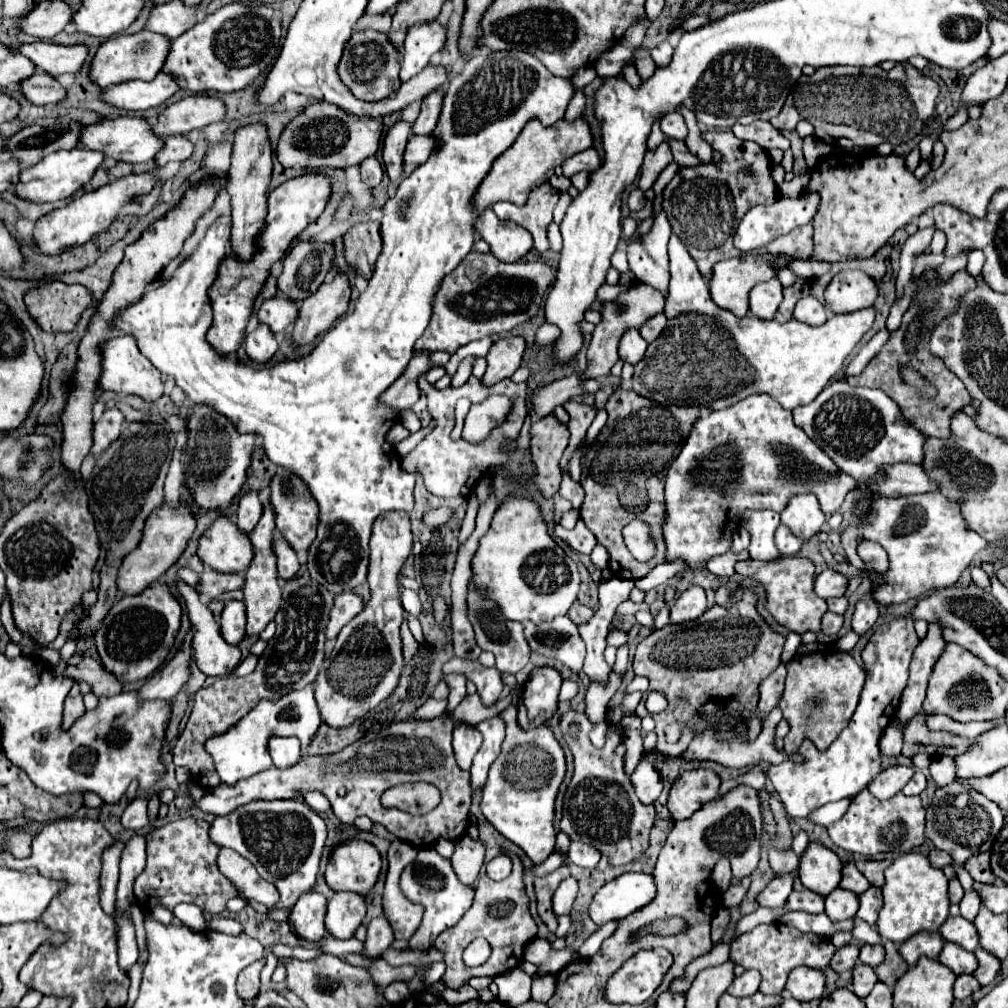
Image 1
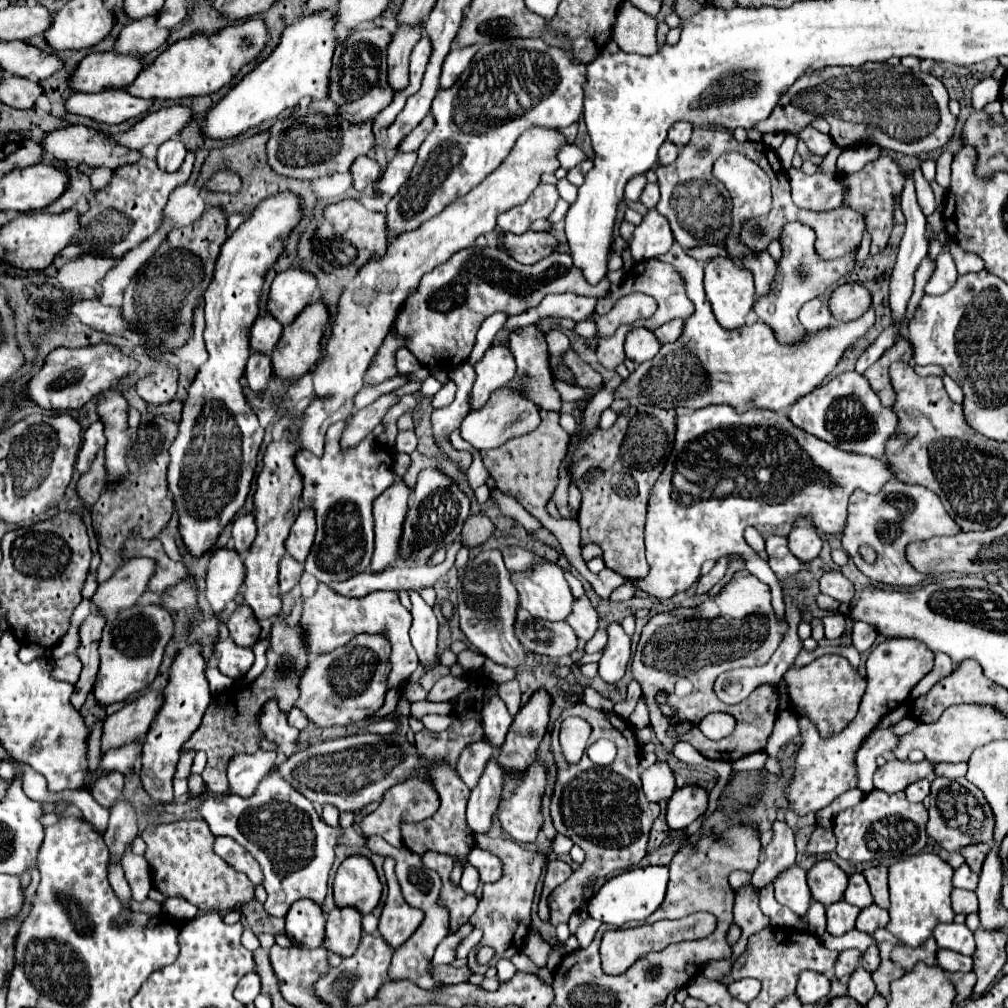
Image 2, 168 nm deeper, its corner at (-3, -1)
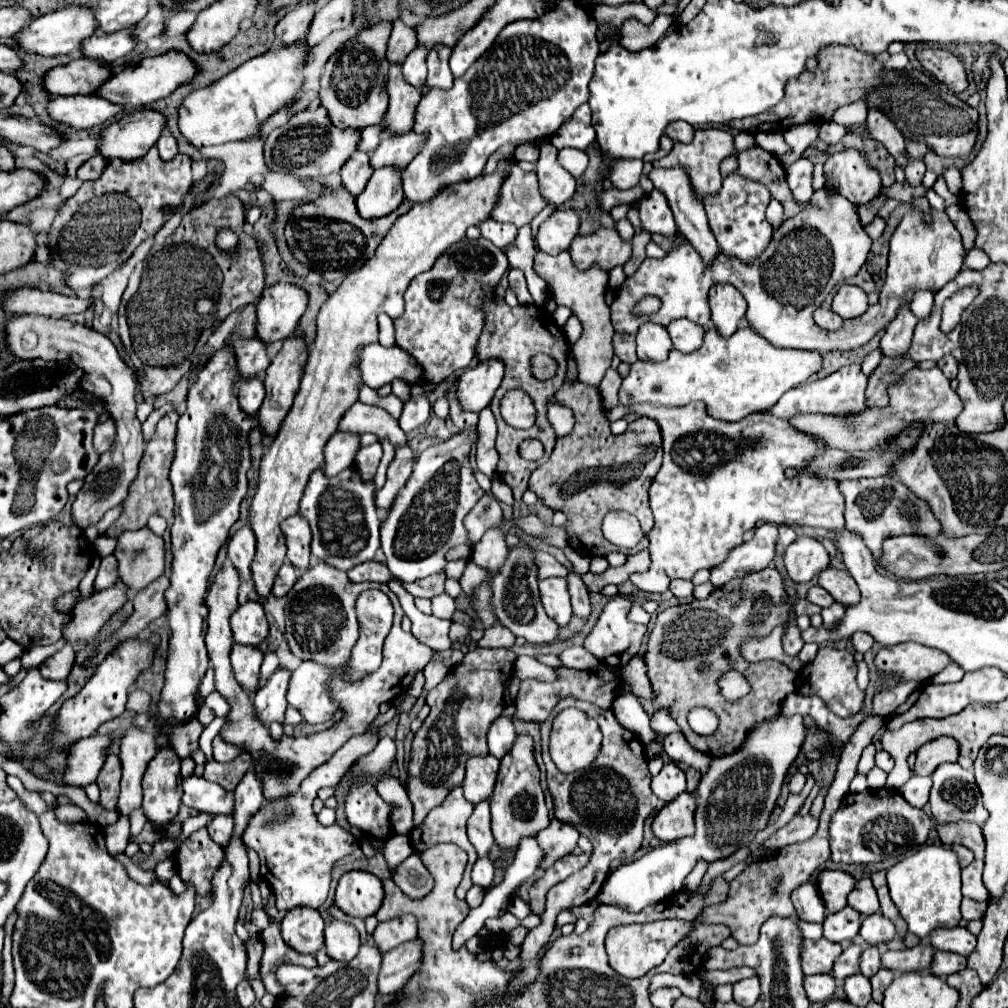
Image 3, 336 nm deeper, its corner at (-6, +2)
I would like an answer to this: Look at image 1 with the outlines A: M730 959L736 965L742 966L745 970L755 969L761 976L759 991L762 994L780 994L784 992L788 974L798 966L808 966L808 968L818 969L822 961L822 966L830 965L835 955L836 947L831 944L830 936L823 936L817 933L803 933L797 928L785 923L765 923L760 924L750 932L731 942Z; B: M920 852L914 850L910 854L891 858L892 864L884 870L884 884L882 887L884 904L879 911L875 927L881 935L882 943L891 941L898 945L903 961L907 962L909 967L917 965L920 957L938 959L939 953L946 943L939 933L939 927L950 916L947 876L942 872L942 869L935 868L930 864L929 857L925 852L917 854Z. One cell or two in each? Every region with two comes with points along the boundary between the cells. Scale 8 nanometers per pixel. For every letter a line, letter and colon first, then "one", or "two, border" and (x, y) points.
A: one
B: two, border (938, 931), (918, 931), (898, 945)

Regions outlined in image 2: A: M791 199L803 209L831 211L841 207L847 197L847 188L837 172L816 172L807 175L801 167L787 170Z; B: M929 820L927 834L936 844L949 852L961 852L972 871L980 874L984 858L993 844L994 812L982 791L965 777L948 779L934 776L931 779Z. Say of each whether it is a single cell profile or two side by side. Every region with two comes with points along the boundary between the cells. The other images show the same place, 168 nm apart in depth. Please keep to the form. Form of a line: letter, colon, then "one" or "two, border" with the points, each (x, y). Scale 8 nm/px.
A: one
B: two, border (990, 844), (988, 842), (974, 842), (971, 845), (965, 846), (961, 851)

